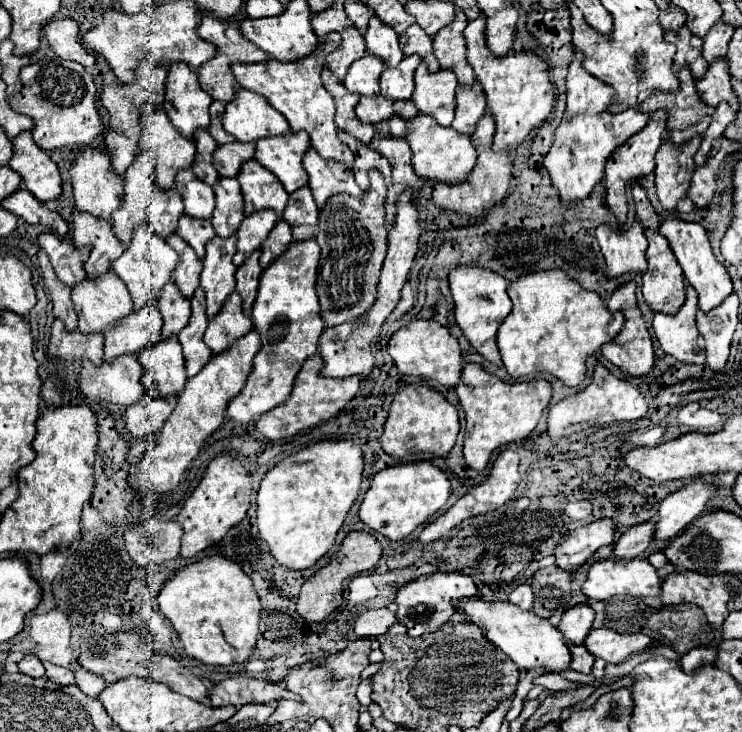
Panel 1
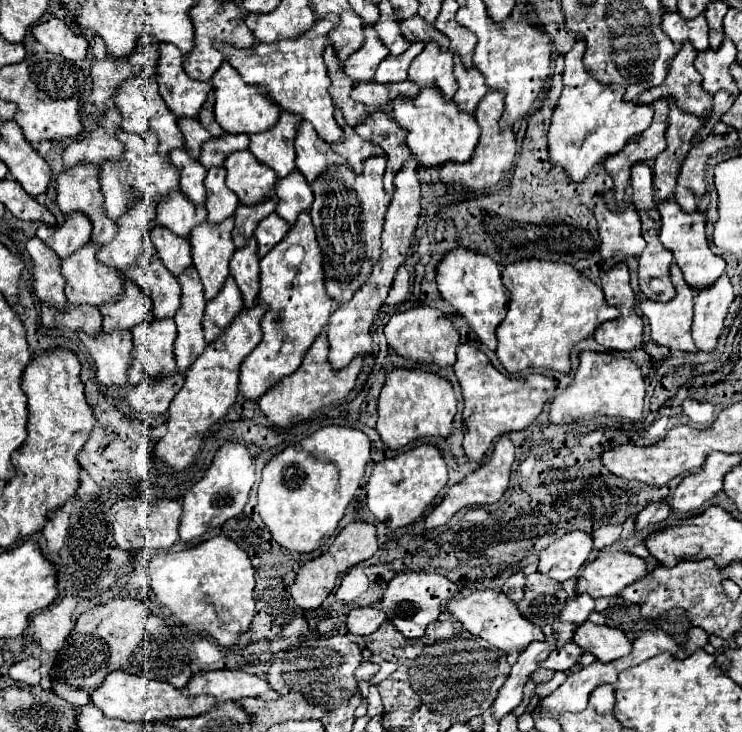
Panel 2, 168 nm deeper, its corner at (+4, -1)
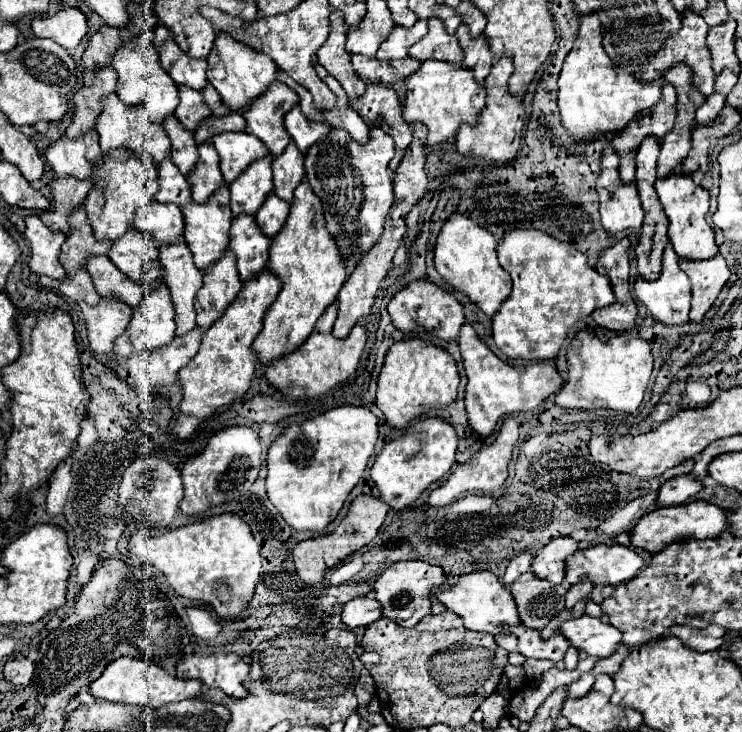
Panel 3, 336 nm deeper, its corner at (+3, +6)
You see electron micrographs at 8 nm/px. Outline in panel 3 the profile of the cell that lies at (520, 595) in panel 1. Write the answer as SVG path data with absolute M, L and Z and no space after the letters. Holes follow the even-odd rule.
M520 552L518 556L514 556L506 568L506 574L502 578L502 582L508 586L512 584L512 580L516 580L516 576L524 574L530 570L530 564L532 564L532 554L530 552Z

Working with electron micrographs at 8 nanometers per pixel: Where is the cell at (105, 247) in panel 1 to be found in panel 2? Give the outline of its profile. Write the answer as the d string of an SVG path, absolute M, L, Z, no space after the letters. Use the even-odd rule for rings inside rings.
M73 167L71 171L63 171L57 179L57 205L65 215L71 213L83 213L85 217L89 217L91 225L93 225L93 233L91 233L91 243L93 245L107 245L115 239L117 235L117 225L111 223L111 219L107 219L107 215L103 215L103 195L101 195L101 187L99 187L99 169L97 167Z

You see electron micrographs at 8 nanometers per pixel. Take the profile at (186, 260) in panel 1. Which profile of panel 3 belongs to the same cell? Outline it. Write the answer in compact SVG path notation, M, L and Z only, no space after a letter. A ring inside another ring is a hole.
M152 198L148 206L136 212L134 226L152 236L158 244L162 244L182 238L184 216L176 204L160 204L158 200Z

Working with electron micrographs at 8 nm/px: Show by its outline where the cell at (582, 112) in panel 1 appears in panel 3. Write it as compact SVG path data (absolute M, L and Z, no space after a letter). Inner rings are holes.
M586 14L580 18L580 32L572 52L566 56L558 80L558 108L564 128L576 138L592 138L594 134L620 132L638 112L652 108L660 100L662 84L640 82L634 74L622 70L602 48L602 28L598 16Z

